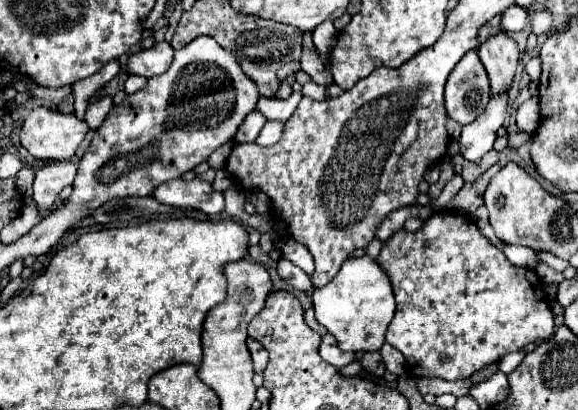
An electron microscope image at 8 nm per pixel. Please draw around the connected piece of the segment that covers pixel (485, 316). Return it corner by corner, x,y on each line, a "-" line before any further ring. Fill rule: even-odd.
439,211
415,233
399,229
387,241
383,241
383,249
375,261
391,279
397,301
395,319
387,329
385,341
405,355
407,373
417,379
465,379
485,365
497,363
509,351
519,351
529,343
547,341
553,337
555,321
537,273
533,269
515,267
509,263
503,251
481,235
471,217
463,217
455,211
-
441,355
447,355
449,359
441,363

